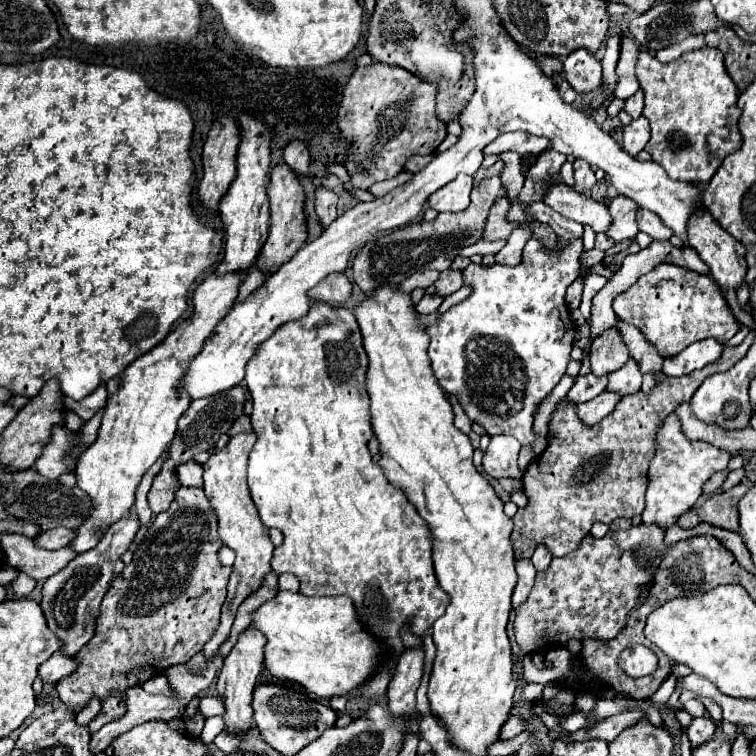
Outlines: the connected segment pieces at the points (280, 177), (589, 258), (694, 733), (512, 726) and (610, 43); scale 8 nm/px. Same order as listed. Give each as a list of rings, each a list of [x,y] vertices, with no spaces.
[[[275,164],[271,166],[271,178],[269,178],[269,186],[267,186],[267,194],[269,194],[269,212],[271,212],[271,220],[269,220],[269,238],[261,248],[261,254],[257,258],[257,266],[269,272],[279,270],[281,264],[285,264],[307,240],[307,218],[305,218],[305,194],[301,188],[301,182],[297,178],[297,174],[285,164]]]
[[[597,248],[585,250],[585,252],[581,254],[581,264],[585,264],[585,266],[595,266],[595,264],[599,264],[599,262],[603,260],[603,256],[605,256],[603,250],[597,250]]]
[[[695,718],[687,728],[687,736],[691,740],[691,748],[709,742],[715,734],[715,722],[711,718]]]
[[[509,716],[509,720],[505,722],[499,738],[501,738],[501,740],[505,740],[505,738],[515,738],[517,734],[525,732],[527,726],[529,726],[529,720],[523,720],[523,718],[519,718],[519,716]]]
[[[611,36],[607,40],[607,48],[605,48],[605,56],[601,60],[603,64],[603,82],[609,86],[609,88],[615,88],[615,64],[619,60],[619,36]]]

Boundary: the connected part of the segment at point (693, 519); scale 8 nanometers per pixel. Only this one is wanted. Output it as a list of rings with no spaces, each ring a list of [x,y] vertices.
[[[741,482],[727,492],[713,494],[703,502],[703,506],[693,508],[687,514],[681,514],[677,524],[681,528],[693,528],[697,522],[707,522],[707,524],[713,524],[713,526],[719,526],[725,530],[737,530],[739,528],[737,502],[747,490],[749,490],[749,486],[745,482]]]

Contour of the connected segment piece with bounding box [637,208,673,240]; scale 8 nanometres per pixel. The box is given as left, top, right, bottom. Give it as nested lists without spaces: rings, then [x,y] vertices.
[[[639,208],[637,224],[639,224],[639,230],[649,234],[653,240],[669,240],[673,236],[673,232],[659,220],[657,214],[653,214],[649,210],[643,210],[643,208]]]

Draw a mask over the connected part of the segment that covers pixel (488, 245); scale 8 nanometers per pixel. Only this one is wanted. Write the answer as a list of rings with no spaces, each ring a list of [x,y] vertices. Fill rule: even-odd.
[[[479,240],[471,246],[465,246],[463,250],[459,250],[460,255],[465,257],[471,257],[473,255],[479,254],[481,256],[485,255],[495,255],[501,248],[505,246],[505,240],[499,240],[499,242],[487,242],[487,240]]]

